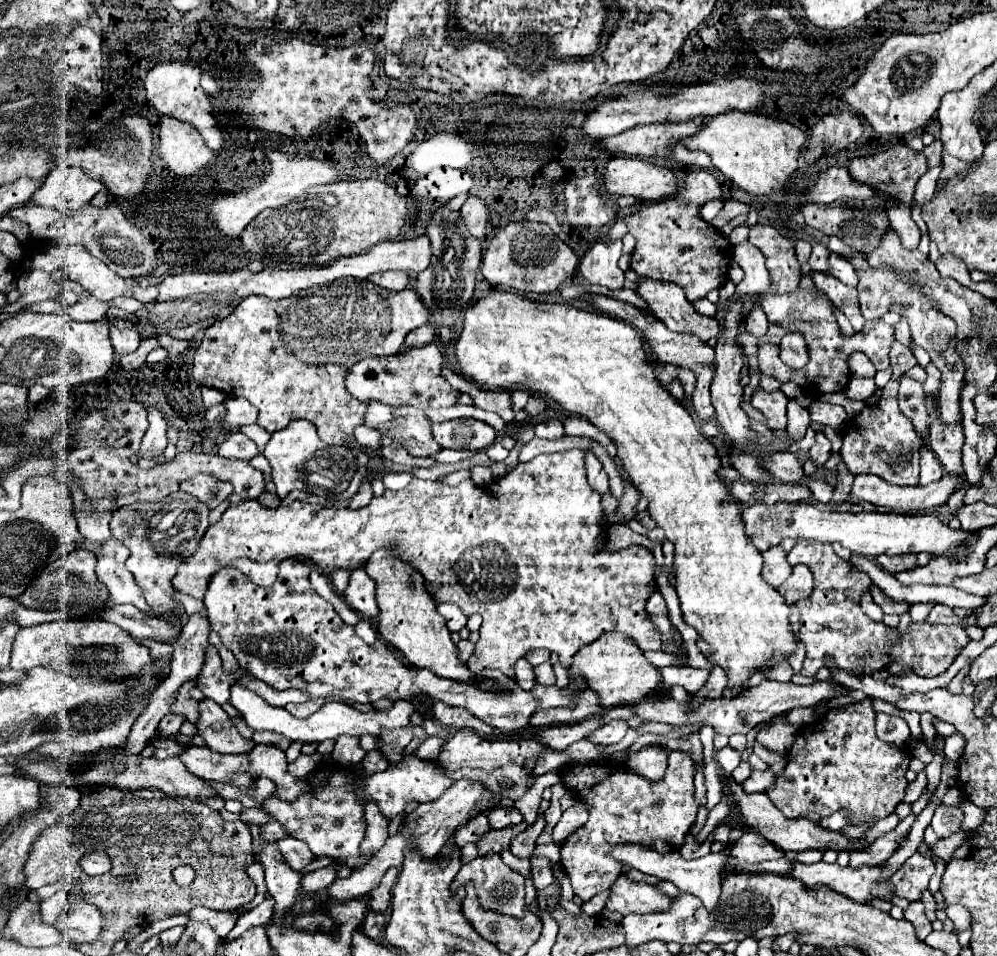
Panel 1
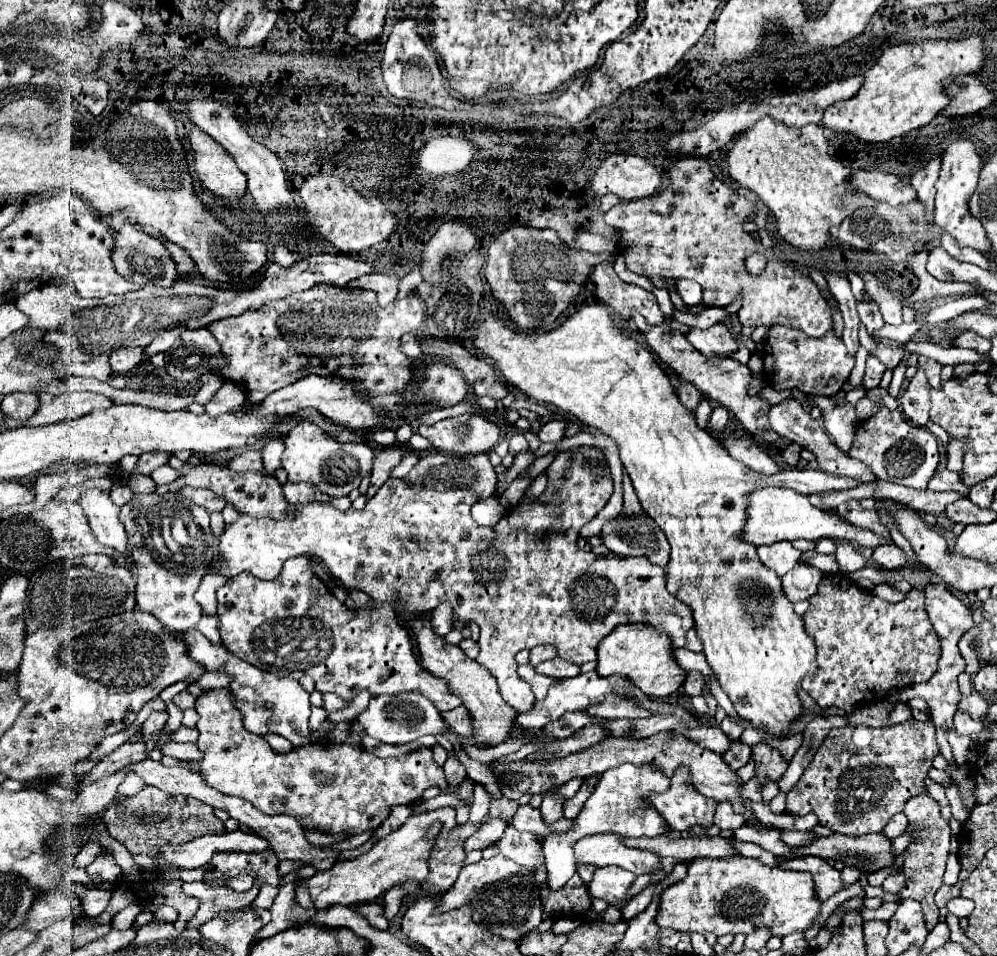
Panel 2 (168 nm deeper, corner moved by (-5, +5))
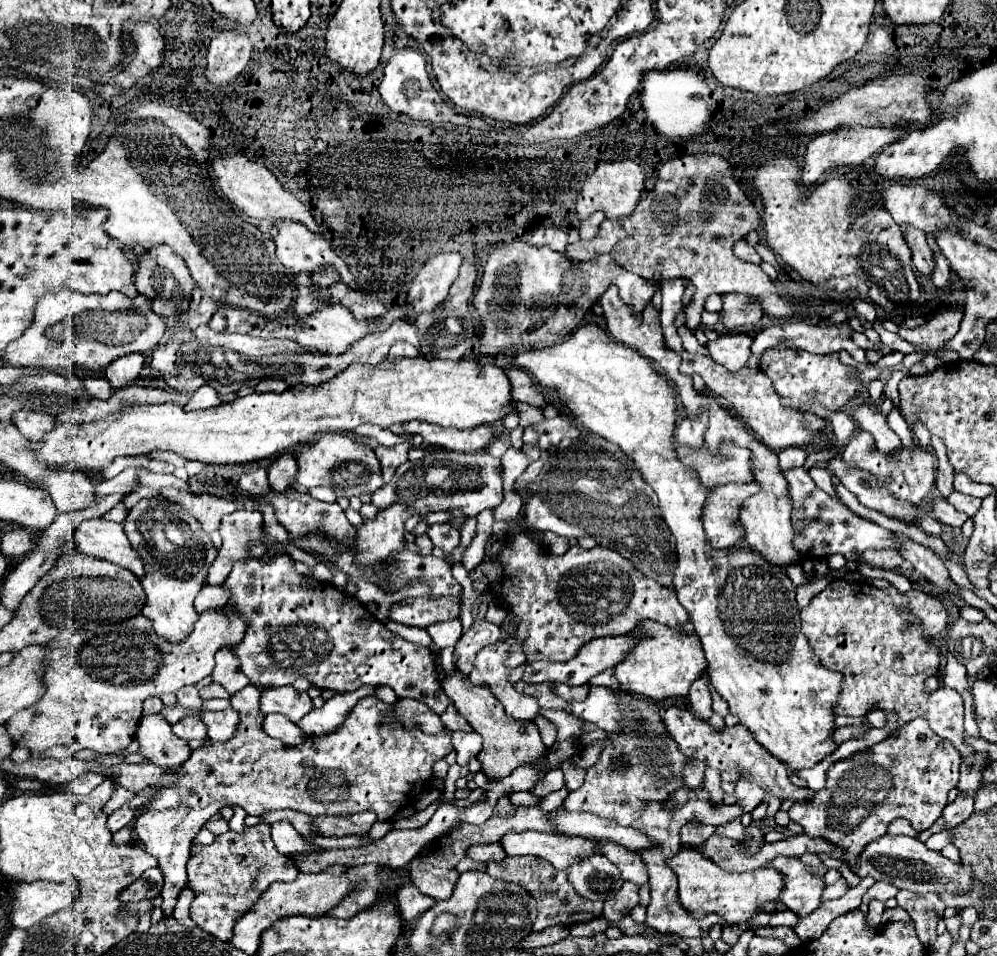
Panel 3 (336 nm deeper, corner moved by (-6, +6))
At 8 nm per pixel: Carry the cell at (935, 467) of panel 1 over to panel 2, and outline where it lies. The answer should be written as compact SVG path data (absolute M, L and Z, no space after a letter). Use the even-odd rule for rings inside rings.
M937 468L935 474L931 476L931 482L929 482L927 488L929 490L957 490L957 492L963 492L963 494L969 492L969 488L959 482L959 474L951 472L947 468Z

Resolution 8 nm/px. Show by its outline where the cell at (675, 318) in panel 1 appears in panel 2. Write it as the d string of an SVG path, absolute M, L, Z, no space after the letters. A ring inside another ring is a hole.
M715 324L705 330L701 328L689 328L685 334L689 344L697 348L705 356L729 356L731 352L737 350L737 342L733 334L729 332L727 324Z

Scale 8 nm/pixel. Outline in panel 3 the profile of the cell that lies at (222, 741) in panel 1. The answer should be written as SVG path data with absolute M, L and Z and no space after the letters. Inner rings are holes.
M254 685L244 687L240 693L230 697L232 707L240 713L240 725L236 735L226 743L210 741L196 751L192 751L190 759L174 769L172 773L160 771L156 765L142 765L142 763L120 763L114 767L104 769L102 773L114 779L118 785L130 791L142 791L148 787L156 787L152 793L150 809L146 809L134 823L134 831L138 841L148 849L152 857L156 857L158 867L162 869L164 889L162 889L162 911L166 917L174 913L174 905L178 901L180 891L186 885L186 863L190 857L190 845L202 825L216 815L224 805L240 805L248 815L262 815L264 811L274 809L294 809L308 813L312 817L320 815L352 815L360 811L374 811L380 821L390 821L398 809L412 805L418 795L424 791L428 781L432 779L432 765L438 759L444 759L448 751L452 751L452 743L448 731L428 735L420 729L406 729L390 717L394 705L380 701L376 695L364 697L356 703L356 707L348 713L344 723L326 735L310 735L306 743L288 747L274 737L268 737L262 729L264 715L260 713L260 689Z

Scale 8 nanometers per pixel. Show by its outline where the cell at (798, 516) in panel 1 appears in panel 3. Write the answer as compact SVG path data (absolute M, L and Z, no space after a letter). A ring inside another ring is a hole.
M728 483L718 485L708 493L702 523L708 543L714 549L724 549L744 537L744 529L738 519L740 505L746 497L758 491L760 487L756 483Z

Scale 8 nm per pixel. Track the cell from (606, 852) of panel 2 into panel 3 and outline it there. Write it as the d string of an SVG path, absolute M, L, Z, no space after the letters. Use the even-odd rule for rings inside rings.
M512 831L500 841L506 855L534 855L552 863L556 869L566 869L576 857L594 855L594 843L584 837L560 837L538 831Z

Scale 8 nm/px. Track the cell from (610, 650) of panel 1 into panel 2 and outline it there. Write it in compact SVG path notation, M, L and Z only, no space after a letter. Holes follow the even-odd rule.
M647 624L617 626L611 630L611 634L607 634L607 638L603 638L603 642L599 642L597 672L601 676L627 676L629 682L647 698L665 698L673 694L685 680L685 670L677 666L671 652L673 648L669 644L669 638Z

